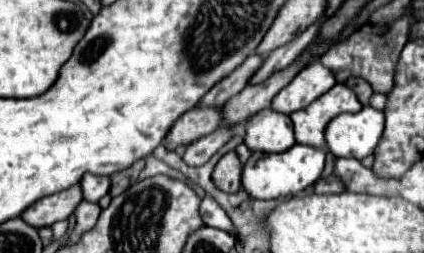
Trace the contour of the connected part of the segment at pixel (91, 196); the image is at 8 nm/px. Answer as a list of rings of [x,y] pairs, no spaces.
[[[84,174],[80,180],[82,196],[86,202],[98,202],[102,196],[108,194],[110,190],[110,178],[108,176],[94,176],[94,174]]]

